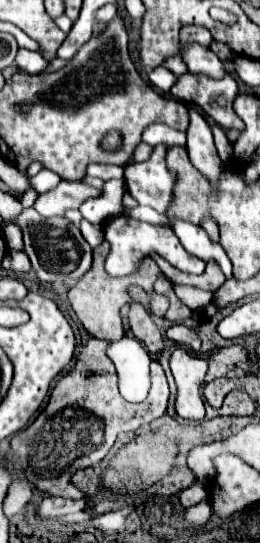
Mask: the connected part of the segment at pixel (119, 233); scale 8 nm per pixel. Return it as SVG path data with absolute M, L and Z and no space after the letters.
M119 215L119 217L111 219L103 227L103 231L105 231L105 239L111 243L111 253L109 253L107 261L105 261L105 269L113 277L123 277L123 275L129 275L131 271L135 271L135 267L139 265L139 259L147 257L151 251L159 253L173 267L177 267L179 271L185 271L185 273L201 275L203 269L205 269L205 261L195 259L195 255L187 253L183 249L183 245L179 243L179 239L175 237L175 233L165 225L151 225L151 223L145 223L145 221L137 221L137 219L129 217L129 215Z

